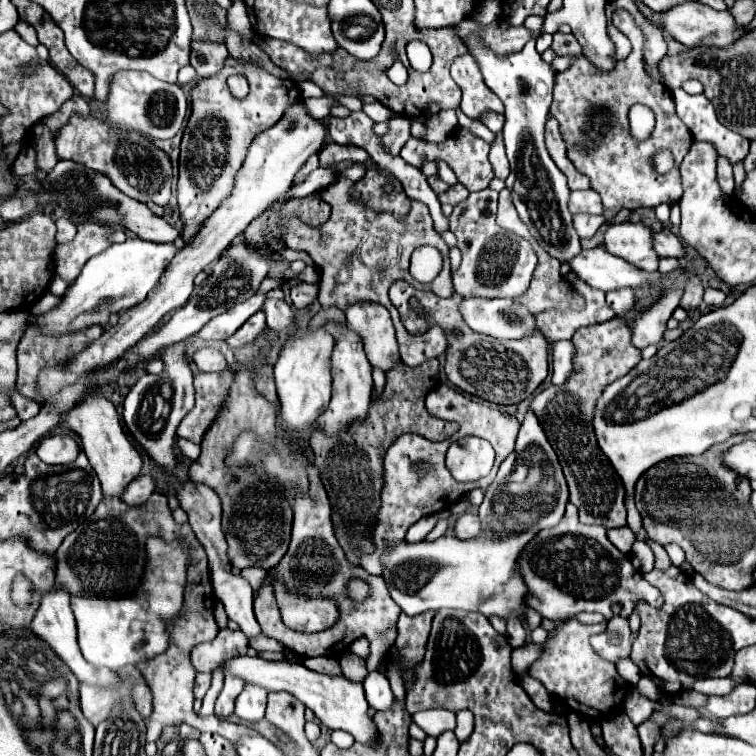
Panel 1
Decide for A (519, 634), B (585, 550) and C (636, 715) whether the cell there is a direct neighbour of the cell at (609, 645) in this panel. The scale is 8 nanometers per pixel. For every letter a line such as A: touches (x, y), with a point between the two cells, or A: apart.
A: apart
B: touches (618, 615)
C: apart

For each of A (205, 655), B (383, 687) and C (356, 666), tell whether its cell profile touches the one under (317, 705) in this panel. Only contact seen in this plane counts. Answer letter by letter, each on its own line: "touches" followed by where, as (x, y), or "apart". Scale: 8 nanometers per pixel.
A: touches (228, 660)
B: touches (365, 694)
C: touches (350, 679)

